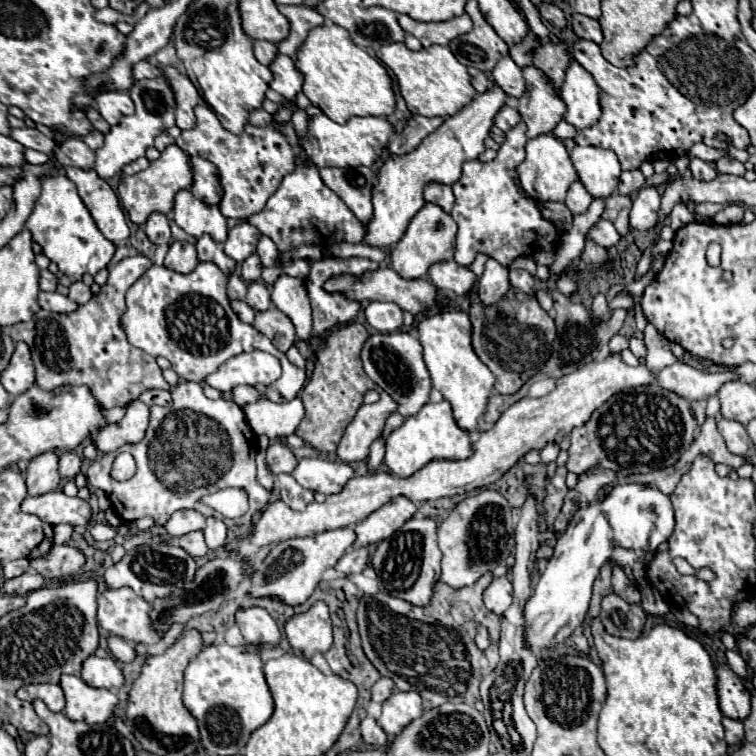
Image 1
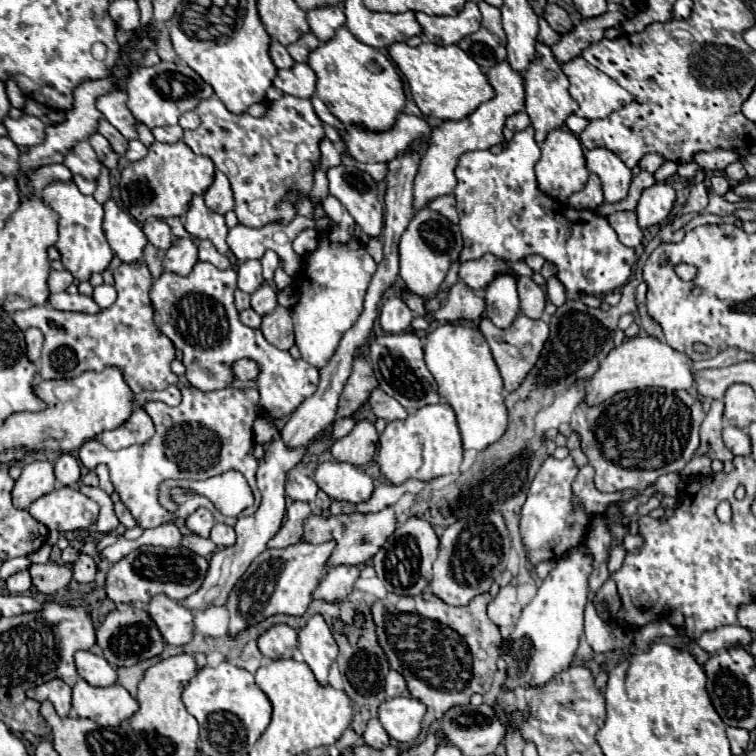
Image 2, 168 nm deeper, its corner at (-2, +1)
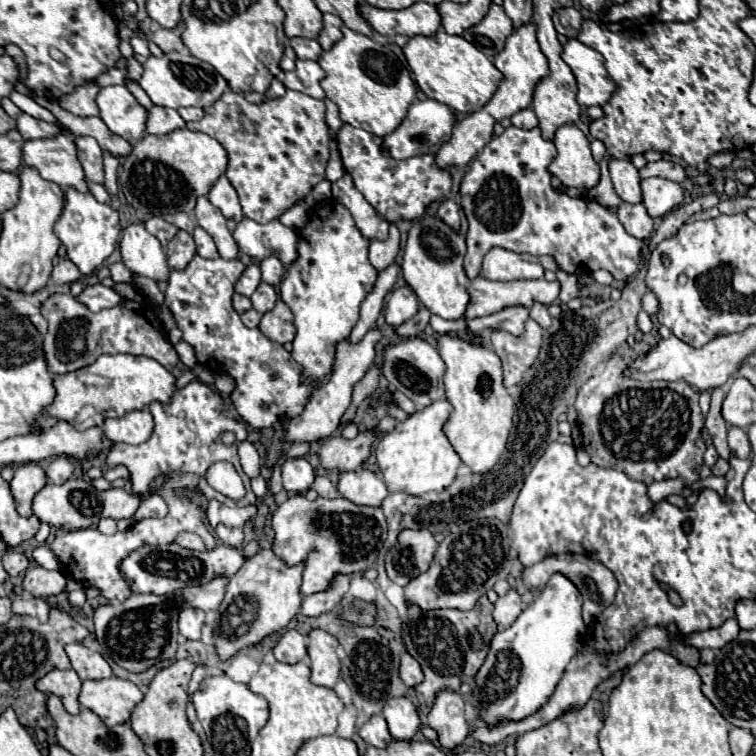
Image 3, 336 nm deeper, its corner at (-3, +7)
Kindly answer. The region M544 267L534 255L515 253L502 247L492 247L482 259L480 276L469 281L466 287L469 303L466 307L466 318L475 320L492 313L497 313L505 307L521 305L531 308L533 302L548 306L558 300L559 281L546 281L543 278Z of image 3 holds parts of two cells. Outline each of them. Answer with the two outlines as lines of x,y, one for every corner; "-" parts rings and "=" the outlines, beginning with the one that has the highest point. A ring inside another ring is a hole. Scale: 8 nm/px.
492,247
482,259
480,277
503,283
517,280
542,279
544,267
534,255
515,253
=
476,277
469,281
466,287
467,294
469,295
469,303
466,307
466,318
468,320
475,320
492,313
497,313
505,307
512,307
514,305
521,305
525,308
531,308
533,302
543,303
548,306
553,304
559,297
560,283
559,281
546,281
546,279
536,280
517,280
509,281
506,283
500,281
490,281
489,279

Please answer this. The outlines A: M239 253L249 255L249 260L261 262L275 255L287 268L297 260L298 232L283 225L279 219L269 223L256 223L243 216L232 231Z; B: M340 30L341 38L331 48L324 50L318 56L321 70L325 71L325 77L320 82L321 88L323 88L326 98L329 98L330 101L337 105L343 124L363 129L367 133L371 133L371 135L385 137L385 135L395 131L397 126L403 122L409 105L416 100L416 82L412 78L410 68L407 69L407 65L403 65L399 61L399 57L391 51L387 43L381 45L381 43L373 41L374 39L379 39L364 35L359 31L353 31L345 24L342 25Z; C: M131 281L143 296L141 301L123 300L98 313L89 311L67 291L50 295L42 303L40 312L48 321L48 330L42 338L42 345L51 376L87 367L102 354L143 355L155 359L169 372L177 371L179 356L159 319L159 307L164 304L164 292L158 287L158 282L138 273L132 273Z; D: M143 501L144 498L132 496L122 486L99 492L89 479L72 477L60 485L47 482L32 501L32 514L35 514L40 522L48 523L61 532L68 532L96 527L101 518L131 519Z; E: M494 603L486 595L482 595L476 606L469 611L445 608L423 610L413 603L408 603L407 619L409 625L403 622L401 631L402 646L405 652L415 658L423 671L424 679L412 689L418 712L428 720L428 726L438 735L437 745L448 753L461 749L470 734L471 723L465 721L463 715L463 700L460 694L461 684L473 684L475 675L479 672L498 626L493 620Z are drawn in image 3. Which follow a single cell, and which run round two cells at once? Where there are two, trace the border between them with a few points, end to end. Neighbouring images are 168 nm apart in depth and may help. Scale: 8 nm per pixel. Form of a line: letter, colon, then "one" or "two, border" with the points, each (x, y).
A: one
B: one
C: one
D: one
E: two, border (458, 692), (442, 690), (435, 697), (425, 717)

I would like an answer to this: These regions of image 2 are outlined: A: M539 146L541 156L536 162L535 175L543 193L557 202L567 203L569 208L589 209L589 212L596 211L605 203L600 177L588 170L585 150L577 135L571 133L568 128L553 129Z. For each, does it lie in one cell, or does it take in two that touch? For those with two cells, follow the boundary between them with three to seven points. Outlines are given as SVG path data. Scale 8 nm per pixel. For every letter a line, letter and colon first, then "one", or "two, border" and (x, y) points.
A: two, border (591, 173), (581, 189), (574, 192), (566, 202)

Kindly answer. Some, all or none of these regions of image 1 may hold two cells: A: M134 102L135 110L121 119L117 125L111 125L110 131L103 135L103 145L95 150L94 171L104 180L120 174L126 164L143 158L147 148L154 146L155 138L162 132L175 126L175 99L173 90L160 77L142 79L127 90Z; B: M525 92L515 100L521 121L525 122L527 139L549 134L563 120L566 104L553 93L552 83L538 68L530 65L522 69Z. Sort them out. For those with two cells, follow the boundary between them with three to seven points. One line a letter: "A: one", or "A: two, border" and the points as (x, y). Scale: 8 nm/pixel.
A: one
B: one

